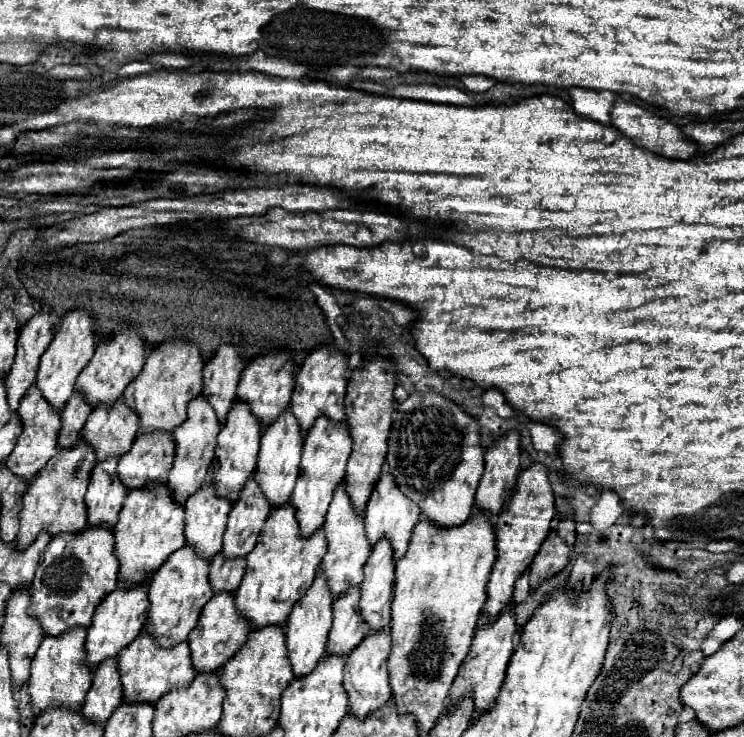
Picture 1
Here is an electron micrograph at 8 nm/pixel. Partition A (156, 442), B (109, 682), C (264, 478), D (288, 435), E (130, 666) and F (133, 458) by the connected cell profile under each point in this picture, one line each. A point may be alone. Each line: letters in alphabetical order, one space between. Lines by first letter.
A F
B
C D
E

